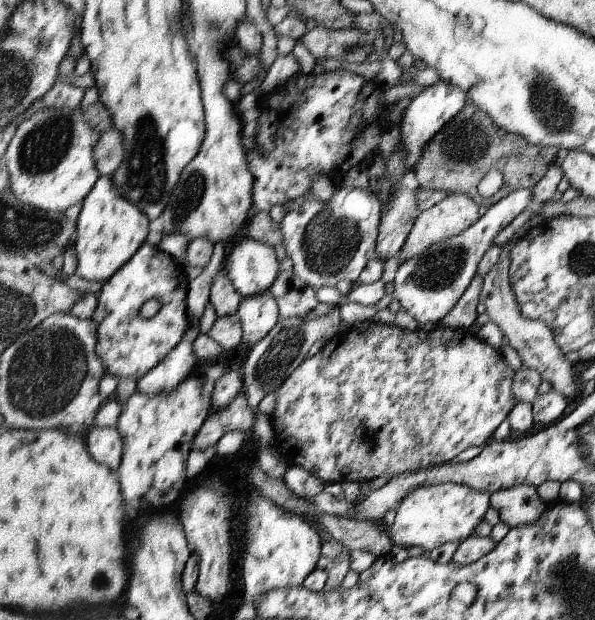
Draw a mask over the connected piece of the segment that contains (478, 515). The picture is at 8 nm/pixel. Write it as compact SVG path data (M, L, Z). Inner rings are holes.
M459 483L430 484L430 486L418 486L410 490L410 494L401 501L396 508L396 518L392 526L385 527L393 545L408 549L411 547L424 548L432 551L446 542L462 543L472 535L472 530L485 519L486 512L490 509L492 496L488 492L470 488L470 486Z

